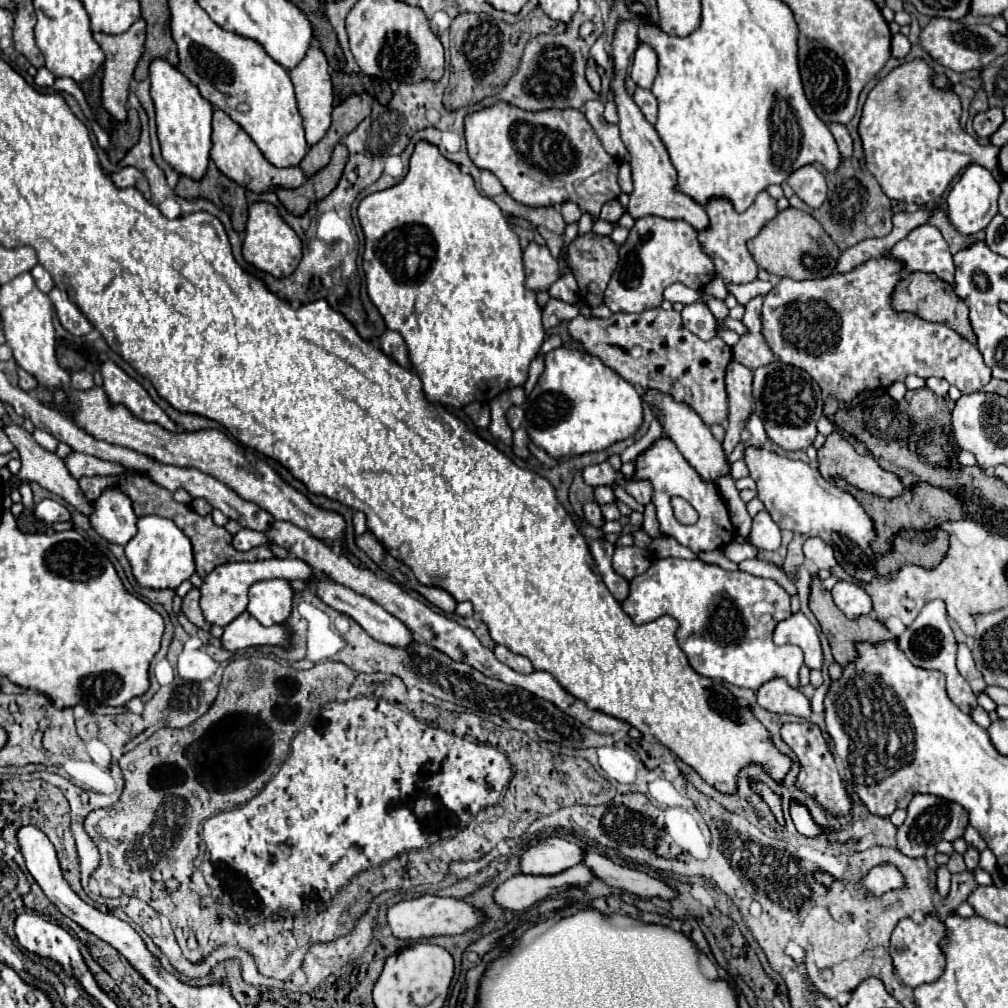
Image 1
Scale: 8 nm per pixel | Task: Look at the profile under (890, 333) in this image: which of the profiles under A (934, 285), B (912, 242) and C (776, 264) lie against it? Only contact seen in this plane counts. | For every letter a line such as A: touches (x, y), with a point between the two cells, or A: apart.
A: touches (924, 318)
B: touches (898, 259)
C: touches (807, 279)

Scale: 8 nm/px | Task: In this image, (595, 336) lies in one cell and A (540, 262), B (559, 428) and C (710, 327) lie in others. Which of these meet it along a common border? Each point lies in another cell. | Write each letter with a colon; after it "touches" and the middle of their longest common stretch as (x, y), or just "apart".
A: apart
B: touches (612, 369)
C: touches (692, 332)

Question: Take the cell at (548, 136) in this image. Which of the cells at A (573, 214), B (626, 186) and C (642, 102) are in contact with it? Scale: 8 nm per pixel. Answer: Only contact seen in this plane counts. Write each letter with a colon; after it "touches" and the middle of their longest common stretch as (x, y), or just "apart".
A: touches (573, 202)
B: touches (617, 177)
C: apart

